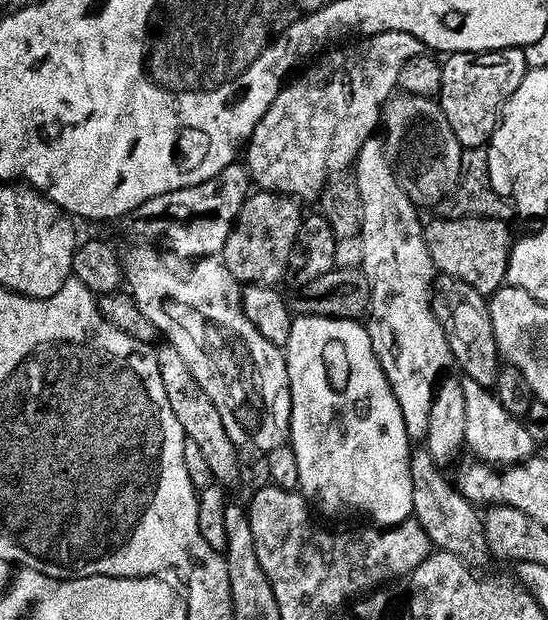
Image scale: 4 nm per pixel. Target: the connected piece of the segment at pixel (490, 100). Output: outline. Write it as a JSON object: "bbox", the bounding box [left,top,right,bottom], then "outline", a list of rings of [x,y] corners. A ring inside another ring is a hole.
{"bbox":[438,47,529,148],"outline":[[[522,47],[465,49],[451,52],[443,60],[438,102],[442,113],[446,113],[446,121],[450,121],[450,129],[454,129],[454,137],[458,137],[461,148],[482,147],[491,140],[494,129],[500,121],[500,112],[504,110],[510,93],[514,93],[514,89],[518,89],[522,77],[529,70],[528,56],[525,48]]]}

